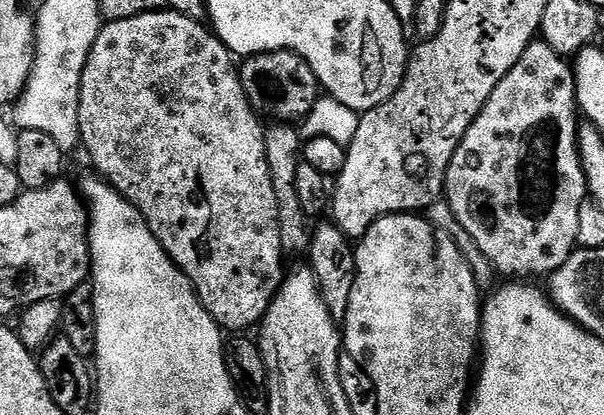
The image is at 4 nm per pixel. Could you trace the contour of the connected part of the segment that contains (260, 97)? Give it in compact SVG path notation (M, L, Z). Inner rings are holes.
M272 50L269 54L244 57L238 71L249 104L263 120L288 124L302 120L321 97L321 87L313 68L309 68L306 60L291 50Z

